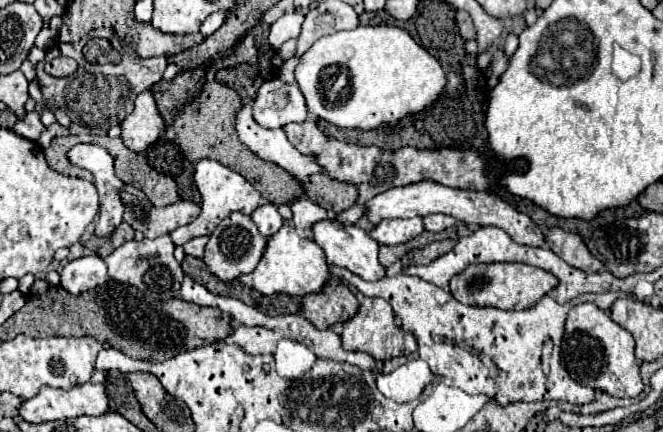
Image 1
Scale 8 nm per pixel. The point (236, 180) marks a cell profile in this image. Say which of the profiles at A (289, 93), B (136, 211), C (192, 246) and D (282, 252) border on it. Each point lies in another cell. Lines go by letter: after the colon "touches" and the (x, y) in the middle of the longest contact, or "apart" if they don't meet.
A: apart
B: touches (191, 221)
C: touches (195, 237)
D: apart

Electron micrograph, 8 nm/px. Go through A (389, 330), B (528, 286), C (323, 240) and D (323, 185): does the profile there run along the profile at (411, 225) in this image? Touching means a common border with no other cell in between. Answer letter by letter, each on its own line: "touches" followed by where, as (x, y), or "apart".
A: apart
B: apart
C: touches (373, 239)
D: apart

